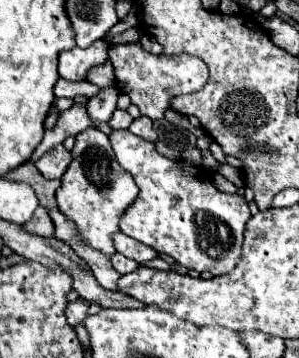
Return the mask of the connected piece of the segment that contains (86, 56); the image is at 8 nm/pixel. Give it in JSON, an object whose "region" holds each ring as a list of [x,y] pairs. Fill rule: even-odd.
{"region":[[[103,40],[93,42],[89,48],[73,48],[59,54],[59,76],[71,82],[85,80],[89,68],[107,60],[107,48]]]}

